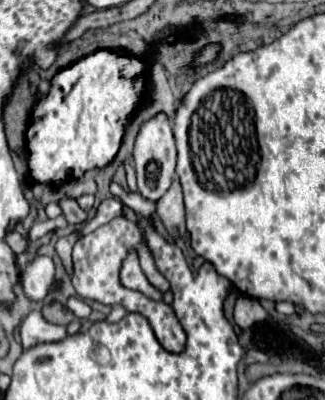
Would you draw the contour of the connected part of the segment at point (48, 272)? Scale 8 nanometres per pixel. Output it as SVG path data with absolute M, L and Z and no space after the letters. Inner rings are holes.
M35 256L23 268L21 286L31 302L41 302L55 280L55 264L49 256Z

